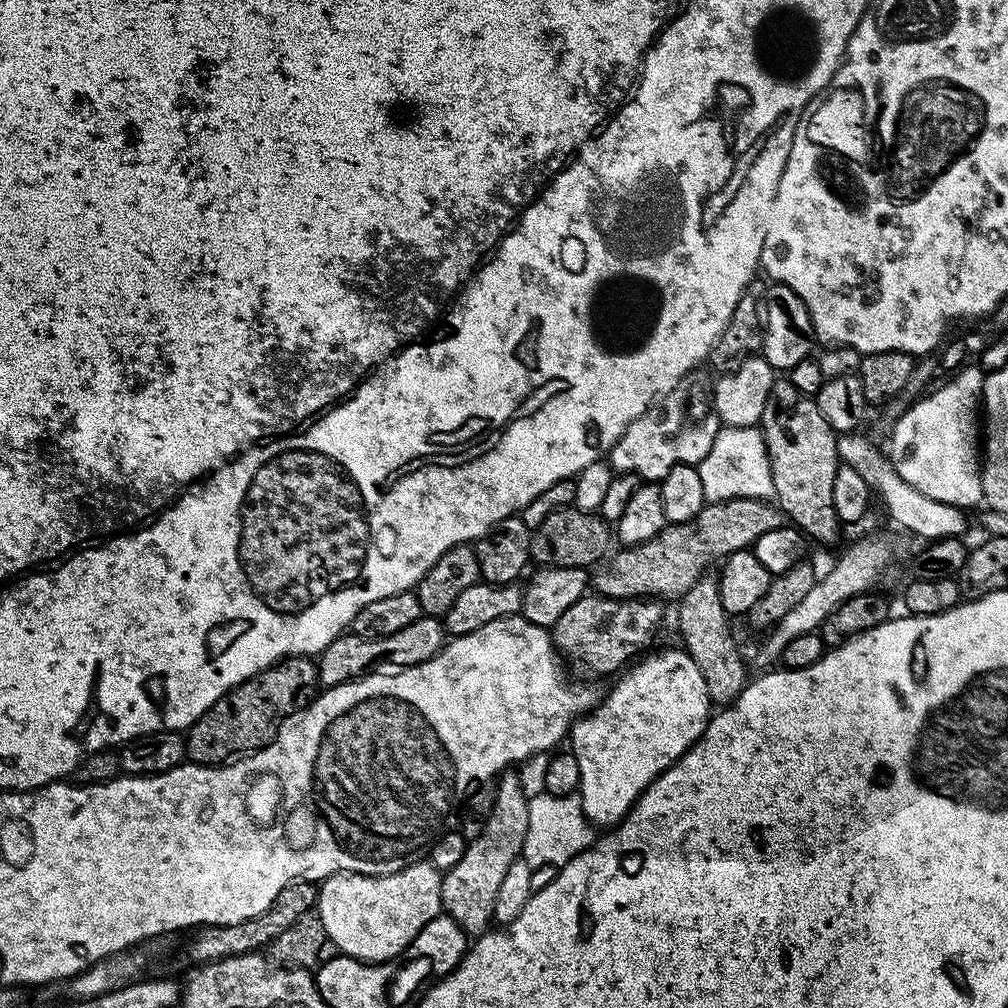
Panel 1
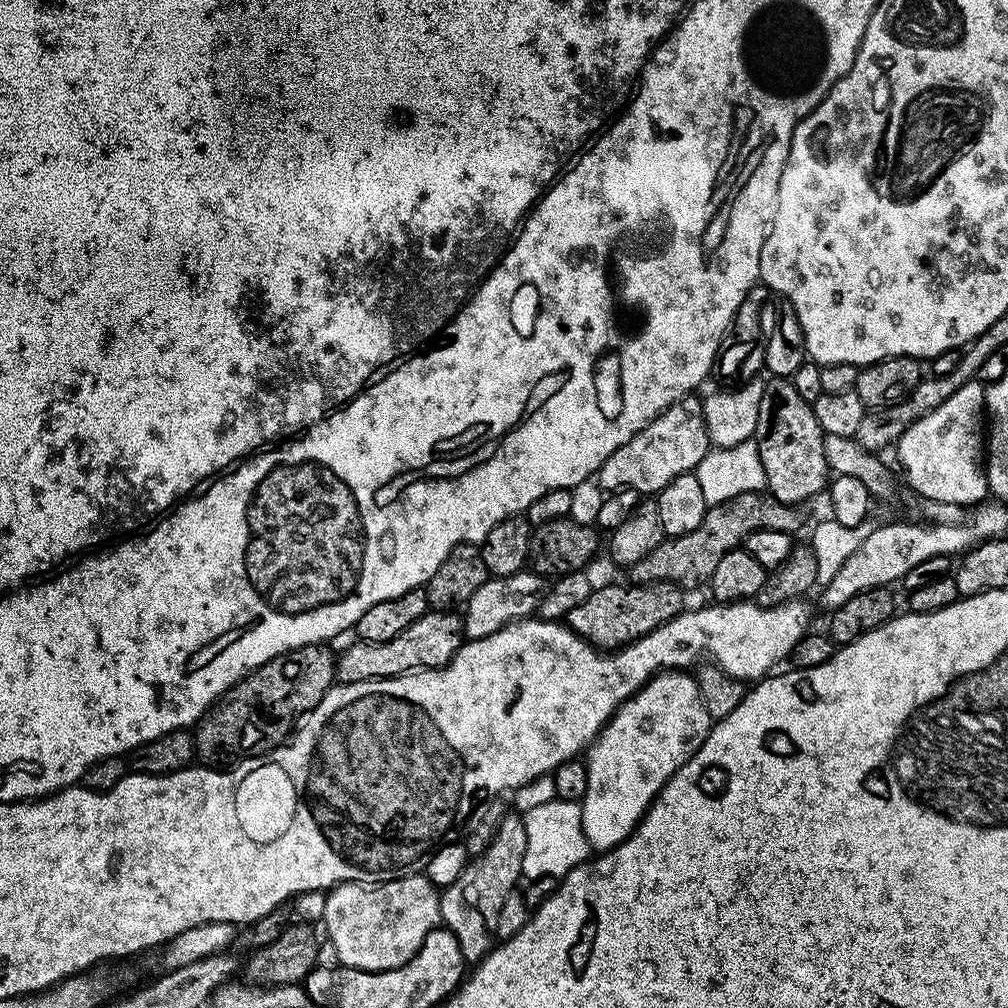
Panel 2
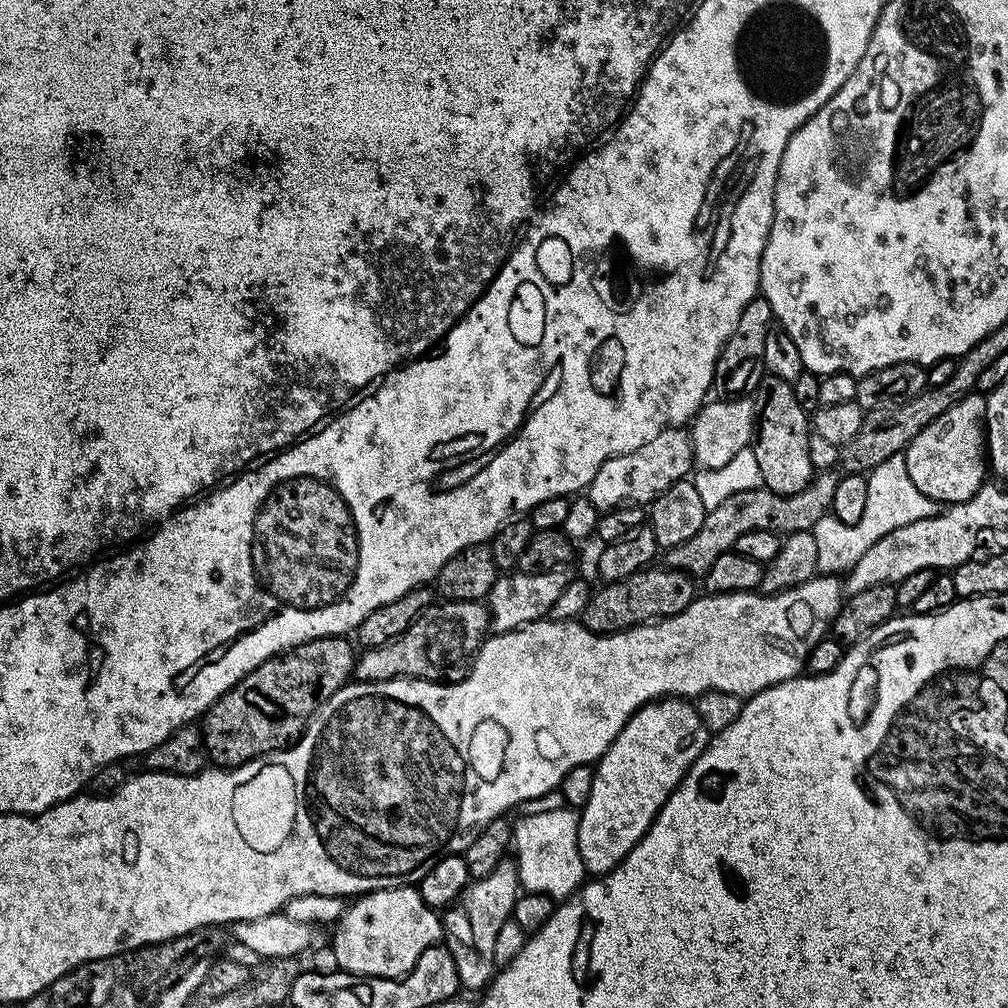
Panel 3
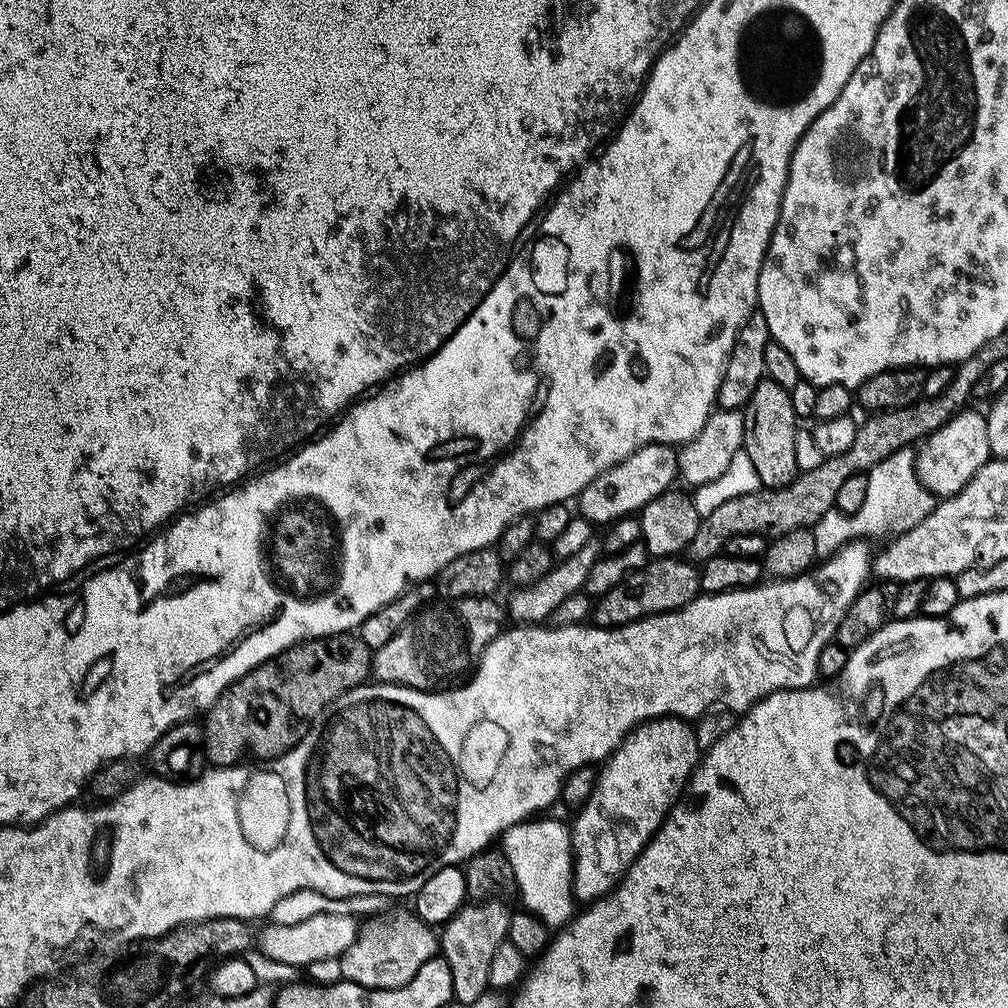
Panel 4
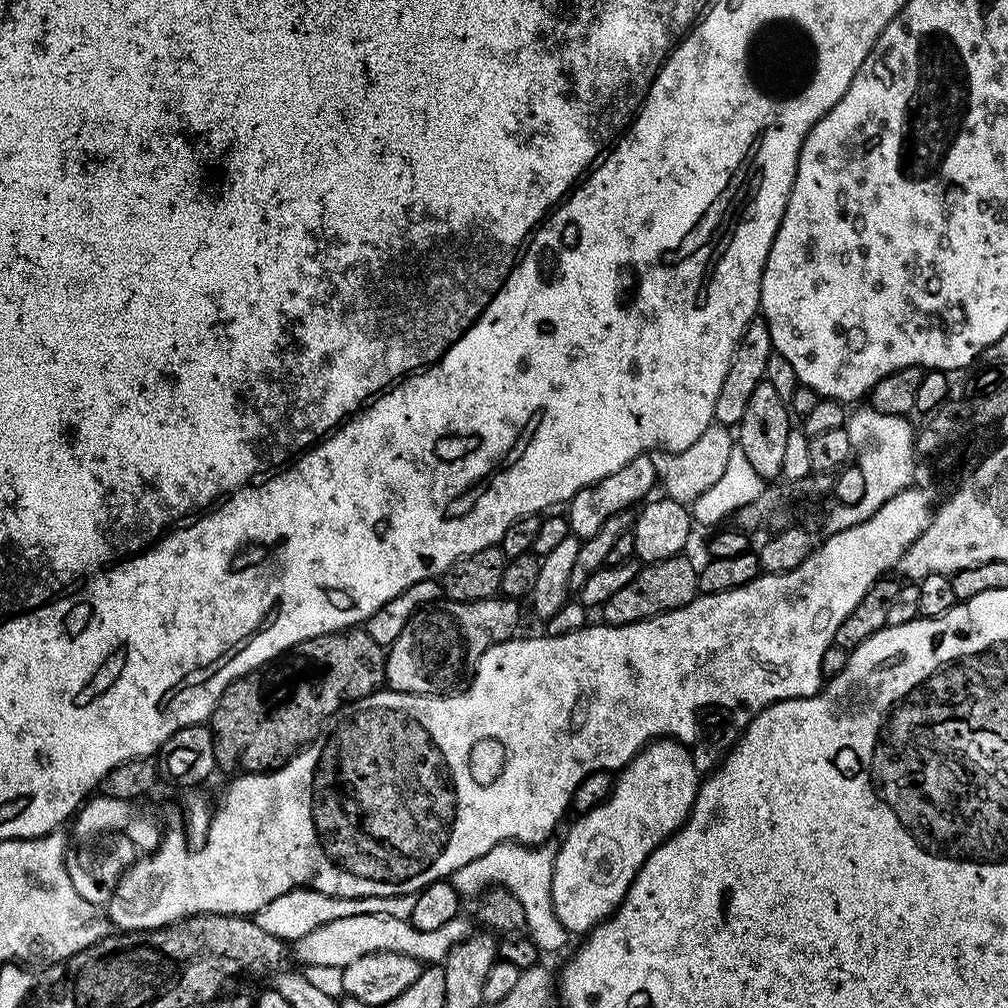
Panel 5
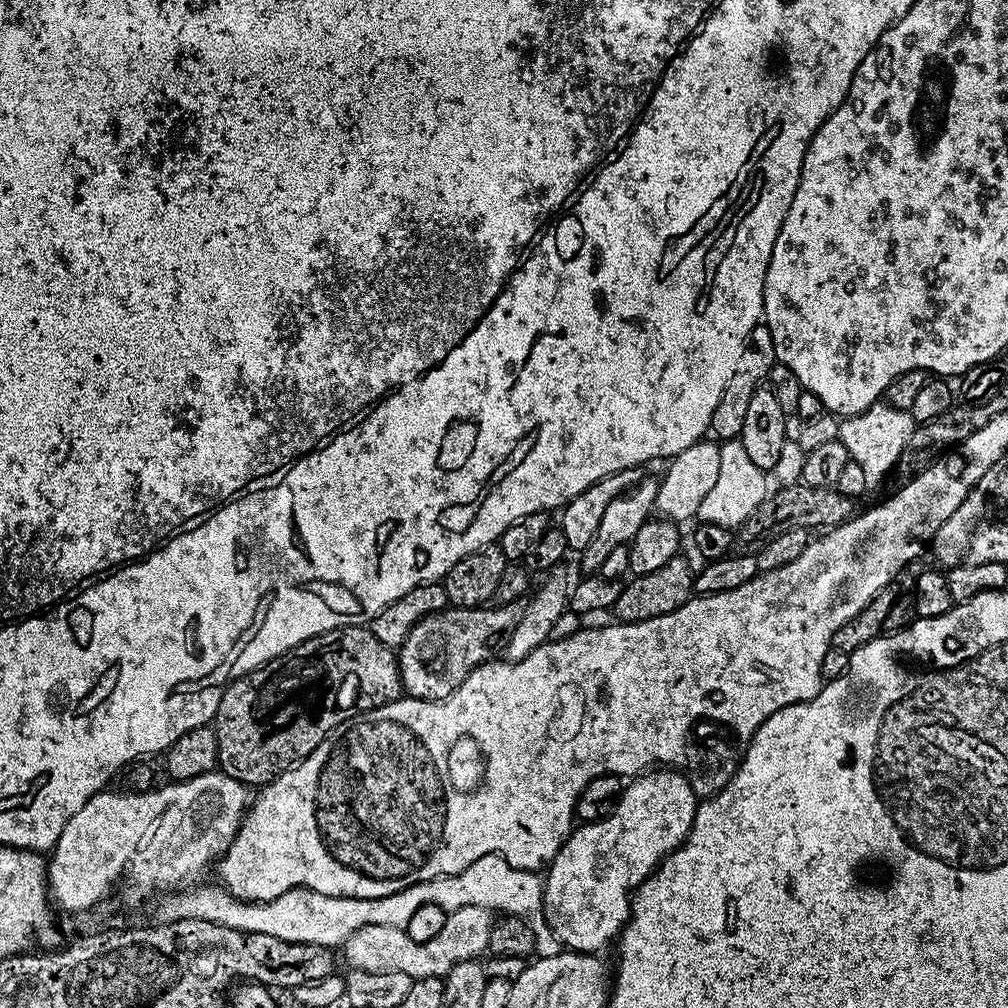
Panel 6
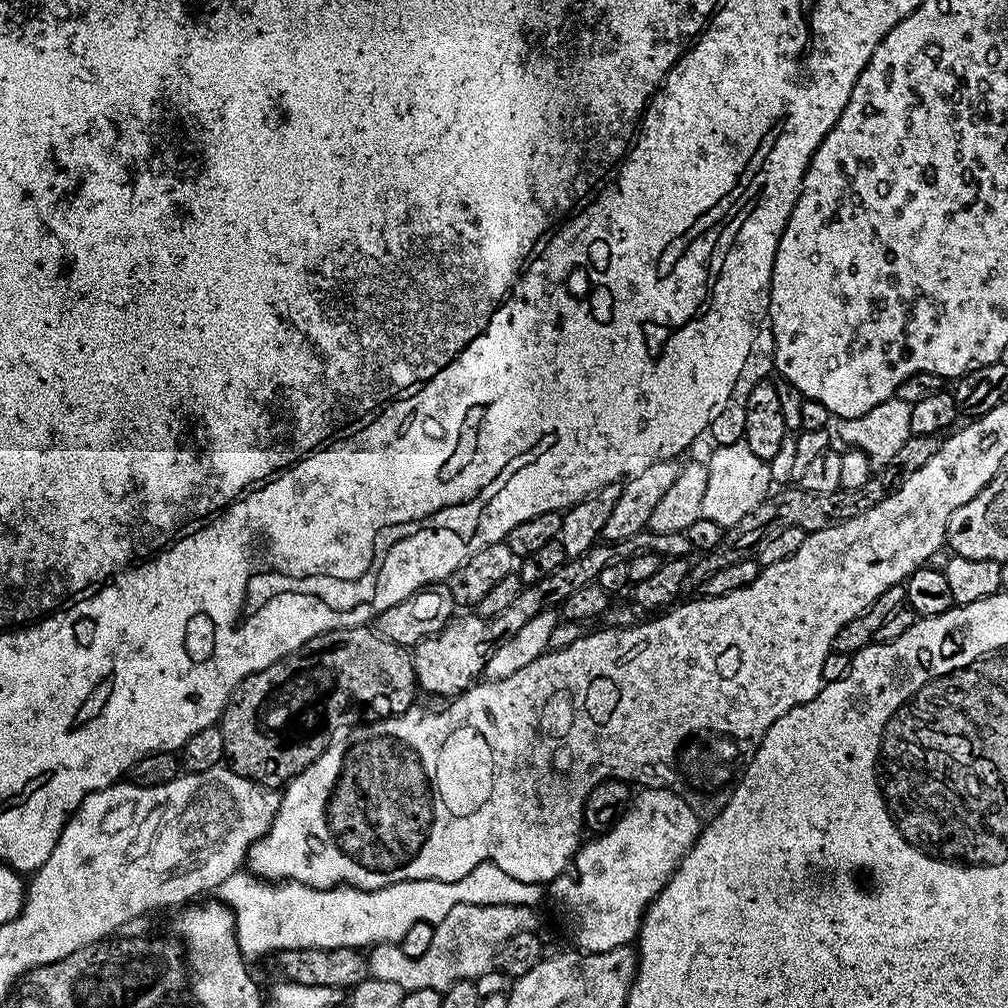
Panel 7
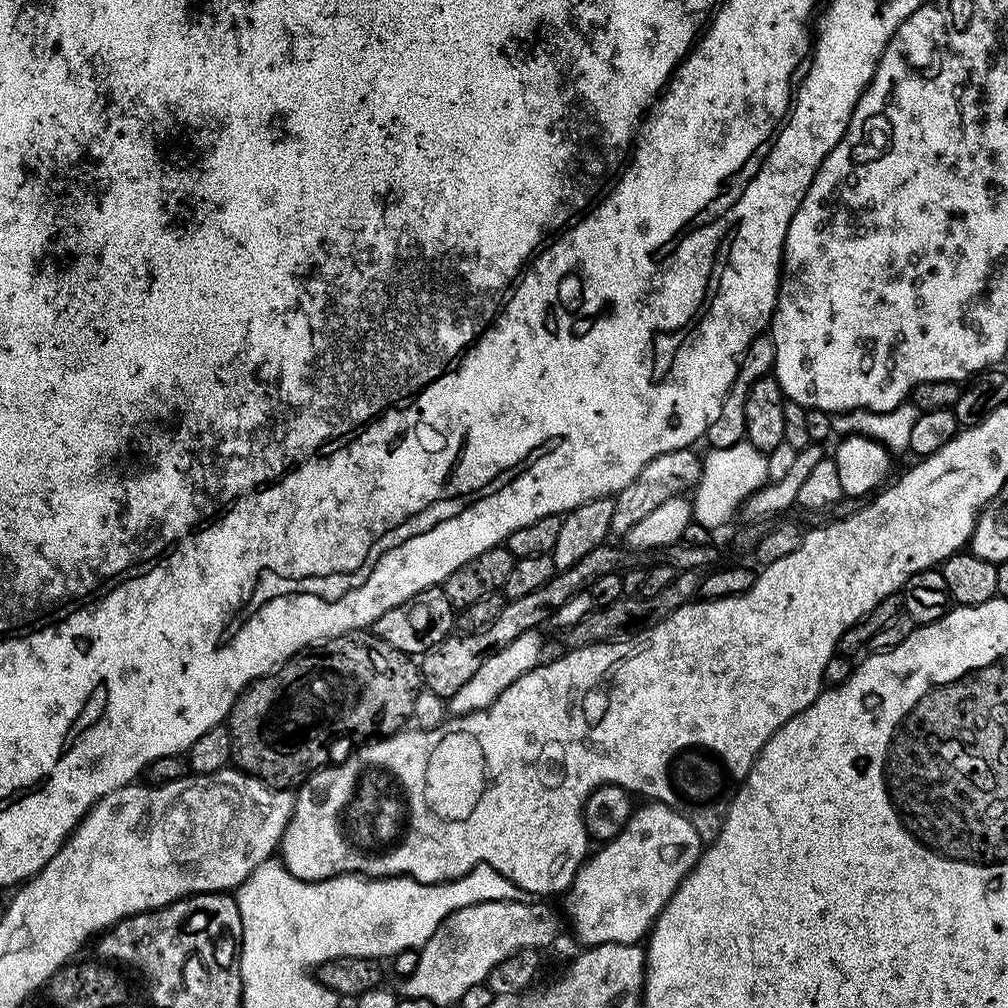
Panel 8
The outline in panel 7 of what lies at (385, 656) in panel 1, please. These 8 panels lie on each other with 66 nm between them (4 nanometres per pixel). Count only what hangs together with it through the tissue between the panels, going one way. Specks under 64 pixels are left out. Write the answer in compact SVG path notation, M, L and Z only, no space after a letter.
M648 530L643 533L642 539L623 540L621 544L614 545L602 542L592 547L589 552L583 552L578 558L565 559L563 564L559 564L547 578L539 580L537 584L523 585L518 598L514 598L513 604L506 606L502 614L485 617L475 614L453 615L442 630L419 640L411 649L412 670L419 691L429 692L432 696L448 696L444 698L459 696L481 679L486 662L494 654L494 650L500 648L511 636L518 634L518 630L522 630L522 626L526 626L526 622L530 622L534 614L545 609L555 609L563 604L566 598L570 598L574 590L582 590L582 586L593 583L597 577L611 569L608 567L615 562L616 556L620 562L626 562L631 556L637 556L645 549L653 552L655 556L673 560L683 560L693 551L683 532L656 533Z

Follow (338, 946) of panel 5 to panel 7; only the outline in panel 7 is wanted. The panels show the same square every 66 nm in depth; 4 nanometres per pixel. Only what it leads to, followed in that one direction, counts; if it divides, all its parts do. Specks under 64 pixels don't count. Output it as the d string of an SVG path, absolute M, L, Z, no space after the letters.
M458 903L434 927L432 940L424 954L410 958L400 946L383 942L367 953L371 979L395 982L405 991L434 989L443 992L458 980L474 980L491 967L501 943L512 935L539 929L536 910L519 904Z

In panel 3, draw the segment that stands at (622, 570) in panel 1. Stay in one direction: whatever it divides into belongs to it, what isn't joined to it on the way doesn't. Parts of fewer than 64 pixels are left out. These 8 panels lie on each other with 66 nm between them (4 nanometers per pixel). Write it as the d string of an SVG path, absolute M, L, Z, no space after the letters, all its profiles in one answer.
M820 470L798 494L774 494L763 486L754 490L742 490L742 494L730 494L722 506L708 509L702 527L698 529L698 534L694 534L694 538L686 538L686 542L663 553L663 563L667 567L686 572L693 578L703 578L710 566L714 566L716 559L733 551L738 538L751 531L770 531L781 537L795 532L811 532L819 519L831 513L834 492L838 489L840 479L835 471Z

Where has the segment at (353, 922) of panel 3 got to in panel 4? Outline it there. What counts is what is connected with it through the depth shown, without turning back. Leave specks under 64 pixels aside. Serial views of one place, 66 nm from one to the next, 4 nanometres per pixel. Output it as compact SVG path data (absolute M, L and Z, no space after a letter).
M412 910L396 912L393 916L386 917L385 920L376 925L372 924L369 928L364 926L359 929L359 936L356 941L338 957L339 975L343 979L361 984L369 990L406 986L406 982L410 982L410 978L414 978L414 974L418 974L418 970L422 970L424 963L432 956L437 955L437 952L438 936L429 925L421 921Z

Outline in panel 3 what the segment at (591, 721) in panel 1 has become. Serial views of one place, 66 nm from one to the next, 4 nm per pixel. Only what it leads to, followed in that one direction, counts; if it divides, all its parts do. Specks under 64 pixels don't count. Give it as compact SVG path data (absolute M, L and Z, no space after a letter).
M665 698L662 700L654 700L646 703L634 713L626 722L626 726L618 734L618 738L614 738L614 742L610 742L608 749L601 754L599 760L594 765L594 787L590 790L590 802L586 802L586 806L579 809L578 823L576 825L576 833L578 834L578 850L580 857L584 859L584 871L588 874L607 874L613 868L617 868L624 860L626 854L630 854L630 850L634 850L634 846L646 834L646 830L650 830L650 826L654 822L654 818L662 810L662 806L666 802L666 798L670 798L672 791L682 782L682 778L690 770L690 766L704 752L704 747L708 744L710 733L705 728L702 718L698 714L695 703L689 702L684 698Z

